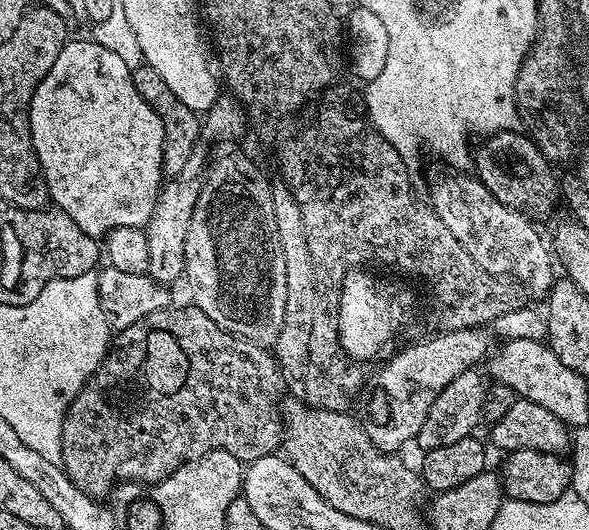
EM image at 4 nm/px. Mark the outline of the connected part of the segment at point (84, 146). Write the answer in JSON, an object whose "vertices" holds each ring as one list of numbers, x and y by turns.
{"vertices":[[71,40,63,47,61,56,57,56,57,60,53,60,53,68,49,68,45,80,41,80,41,84,37,84,35,95,31,101,31,139,47,181,47,193,50,201,58,209,67,213,89,237,96,240,102,239,111,230,122,226,146,227,147,221,151,219,151,213,155,211,155,202,159,198,159,191,165,181,163,161,161,160,161,152,163,151,161,120,157,116,157,112,153,112,153,108,149,108,149,104,145,104,145,100,141,100,141,92,137,92,137,88,133,88,131,71,117,53,111,52,109,48,103,47,98,42]]}

